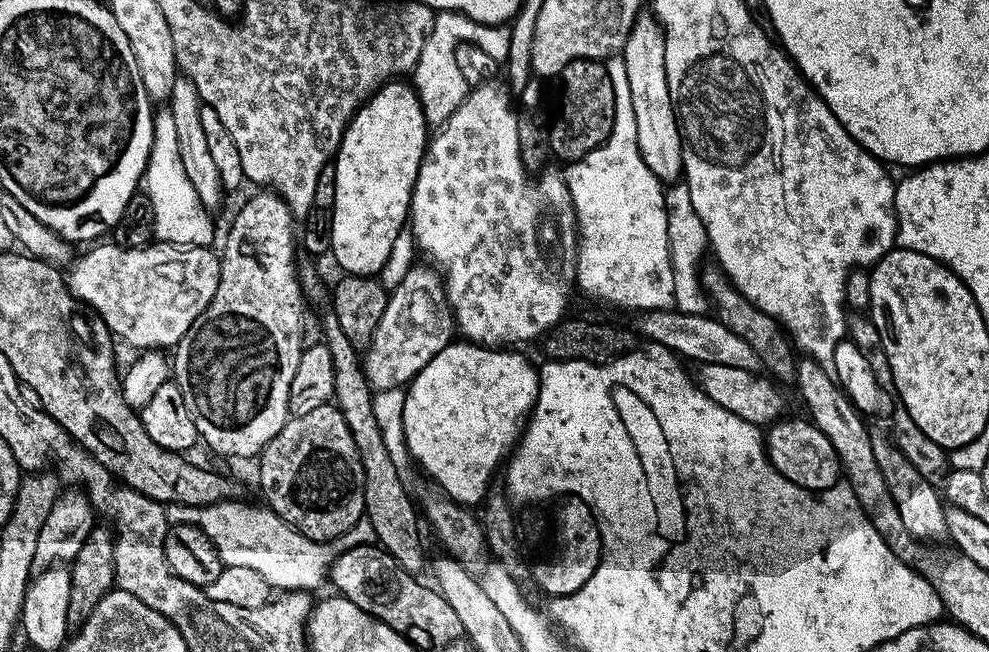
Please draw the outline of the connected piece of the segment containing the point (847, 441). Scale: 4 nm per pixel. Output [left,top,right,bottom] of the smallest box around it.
[794,358,903,536]

